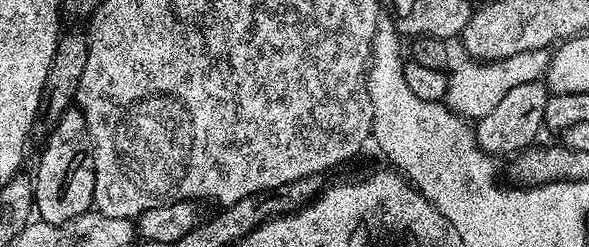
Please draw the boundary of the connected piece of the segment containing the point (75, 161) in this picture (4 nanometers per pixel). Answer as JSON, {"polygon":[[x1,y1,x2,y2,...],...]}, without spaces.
{"polygon":[[78,108,66,110,57,120,57,124,50,127,47,138,47,147,39,158,39,167,33,173,35,183,35,210,42,221,49,224,61,224,81,216,85,211,92,209,95,201,95,161,91,151,91,137,89,128,85,124,85,116]]}

